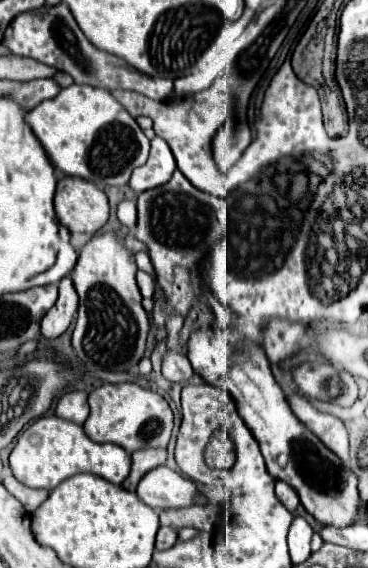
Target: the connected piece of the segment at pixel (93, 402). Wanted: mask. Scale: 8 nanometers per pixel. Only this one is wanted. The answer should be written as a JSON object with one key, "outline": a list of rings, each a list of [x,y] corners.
{"outline":[[[103,384],[89,392],[91,414],[83,424],[93,442],[119,444],[127,452],[141,448],[165,448],[173,428],[173,412],[167,400],[139,384]]]}

